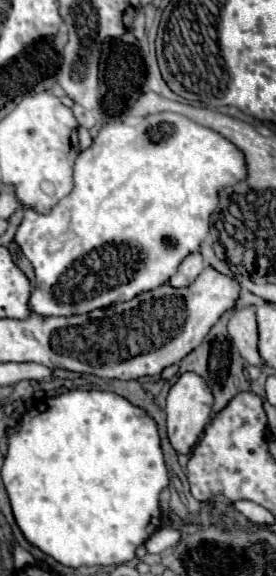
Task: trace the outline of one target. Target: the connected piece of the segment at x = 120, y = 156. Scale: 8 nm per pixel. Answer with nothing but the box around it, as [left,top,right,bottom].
[17,112,247,316]

